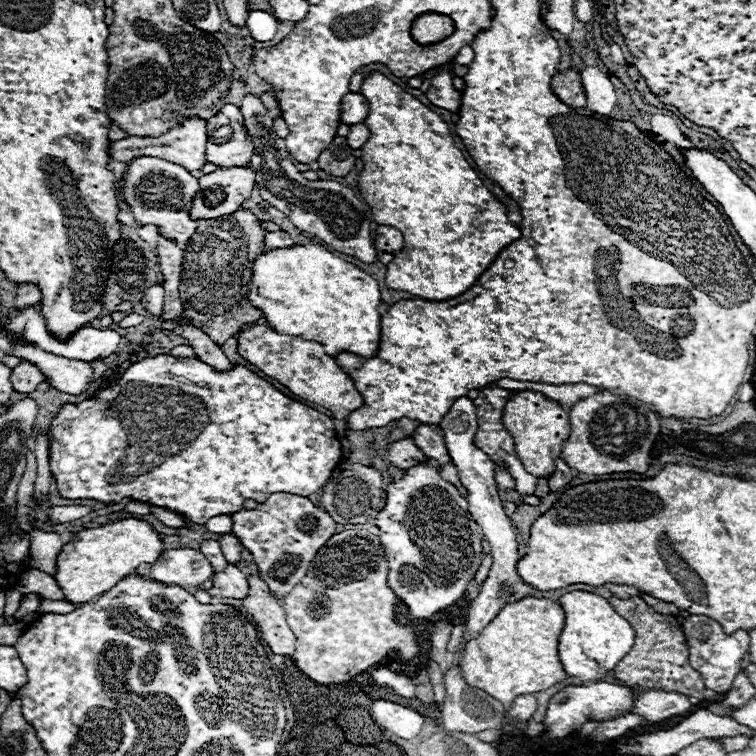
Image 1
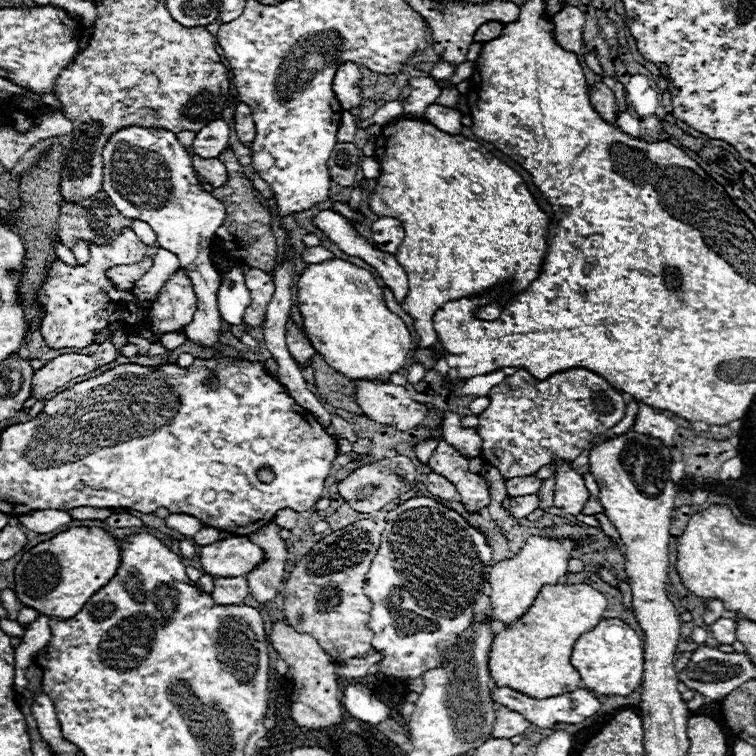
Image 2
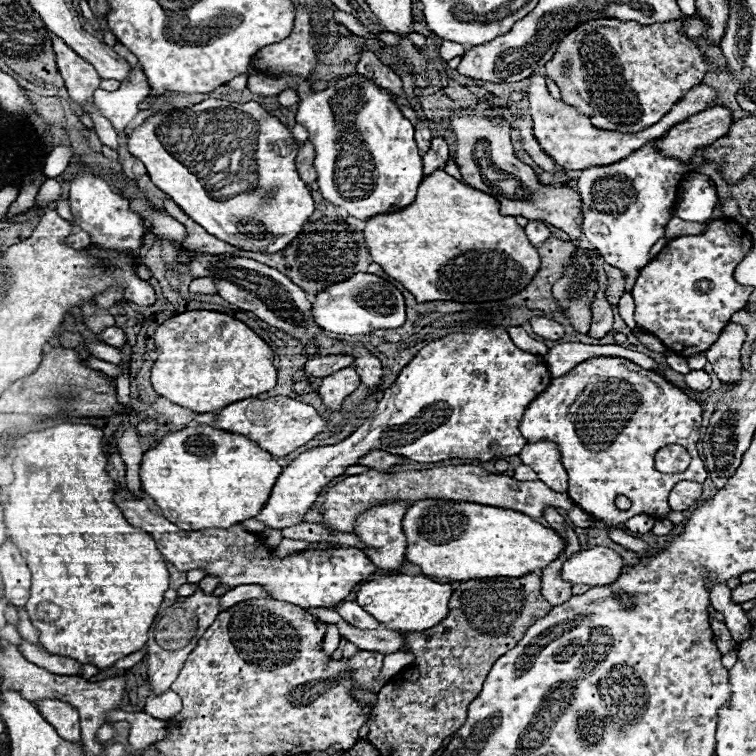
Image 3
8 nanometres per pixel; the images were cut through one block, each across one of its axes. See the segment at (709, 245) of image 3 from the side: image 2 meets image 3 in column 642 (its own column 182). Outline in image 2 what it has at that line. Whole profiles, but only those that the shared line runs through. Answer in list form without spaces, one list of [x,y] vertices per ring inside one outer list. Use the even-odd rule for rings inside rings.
[[[122,228],[116,238],[108,244],[88,244],[90,248],[90,262],[68,266],[60,258],[56,258],[48,272],[46,280],[38,290],[38,304],[44,310],[42,316],[42,338],[50,348],[86,348],[94,342],[96,334],[110,324],[122,324],[124,330],[134,330],[138,326],[150,326],[158,334],[178,332],[192,322],[192,316],[198,306],[198,298],[194,294],[194,286],[184,272],[178,268],[162,286],[156,300],[148,306],[138,306],[136,296],[130,290],[118,290],[112,280],[106,276],[108,268],[120,264],[134,264],[142,262],[146,254],[146,244],[132,232],[132,228]]]

